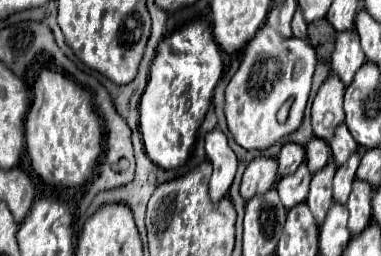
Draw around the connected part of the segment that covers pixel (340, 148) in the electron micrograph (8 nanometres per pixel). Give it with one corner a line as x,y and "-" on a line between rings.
345,124
337,126
335,130
335,136
333,140
329,142
329,148
331,148
331,154
333,154
333,160
335,160
335,166
339,168
341,164
347,162
347,158
357,150
357,140
351,136
351,132
347,130

